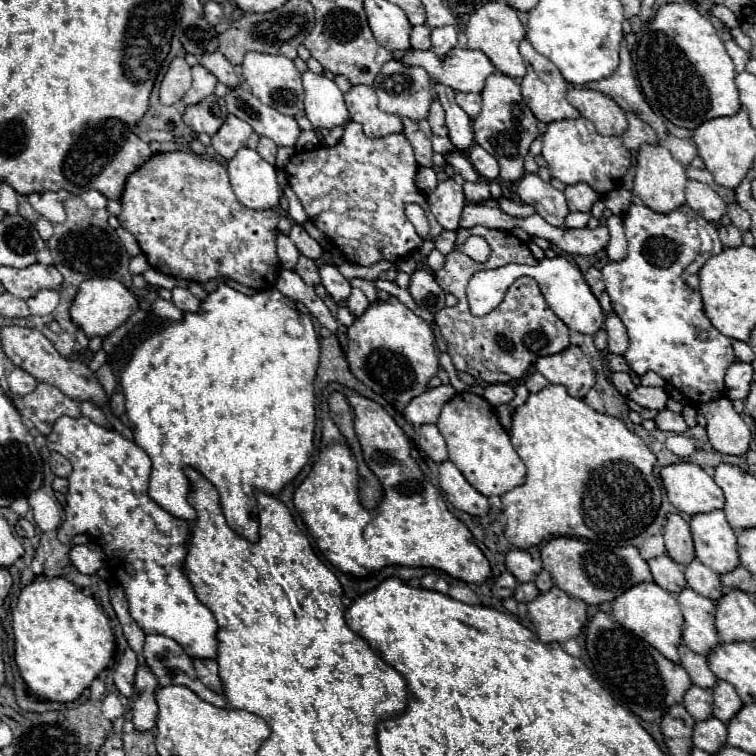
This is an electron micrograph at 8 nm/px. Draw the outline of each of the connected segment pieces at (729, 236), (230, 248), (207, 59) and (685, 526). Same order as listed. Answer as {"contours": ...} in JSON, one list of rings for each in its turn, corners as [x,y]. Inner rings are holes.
{"contours":[[[[733,225],[719,227],[719,239],[725,247],[739,247],[741,245],[741,231]]],[[[185,151],[155,153],[145,165],[141,165],[127,177],[121,203],[123,211],[117,217],[121,227],[133,233],[149,265],[159,273],[195,283],[207,283],[217,277],[227,277],[255,289],[271,289],[275,285],[281,271],[275,251],[279,213],[275,209],[255,211],[241,205],[231,189],[227,169],[221,163]]],[[[213,51],[213,53],[205,53],[205,57],[201,57],[201,65],[205,69],[209,69],[221,83],[225,83],[227,87],[233,87],[237,85],[237,75],[233,71],[233,65],[227,61],[227,57],[219,51]]],[[[679,513],[667,515],[667,525],[665,525],[665,531],[663,531],[663,539],[665,539],[667,555],[673,561],[677,561],[681,565],[687,565],[695,557],[689,523]]]]}

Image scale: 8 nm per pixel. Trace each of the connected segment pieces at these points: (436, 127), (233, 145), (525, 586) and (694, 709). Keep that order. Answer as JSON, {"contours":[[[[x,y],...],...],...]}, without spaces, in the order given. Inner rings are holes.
{"contours":[[[[435,99],[431,103],[431,109],[429,109],[429,117],[427,117],[429,125],[431,125],[431,131],[435,135],[441,135],[445,137],[447,135],[447,127],[445,127],[445,111],[441,109],[441,103]]],[[[227,115],[221,129],[211,137],[211,145],[221,157],[231,159],[241,147],[245,147],[251,133],[253,129],[249,123],[237,119],[235,115]]],[[[519,583],[513,597],[515,597],[517,601],[529,603],[529,601],[533,601],[533,599],[537,597],[537,593],[539,593],[539,589],[535,587],[535,583]]],[[[691,685],[683,697],[683,705],[695,721],[703,721],[711,717],[711,703],[713,703],[711,691],[701,689],[697,685]]]]}

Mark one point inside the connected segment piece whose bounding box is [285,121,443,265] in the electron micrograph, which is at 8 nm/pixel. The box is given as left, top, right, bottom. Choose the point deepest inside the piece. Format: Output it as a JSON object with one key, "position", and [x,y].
{"position":[356,192]}

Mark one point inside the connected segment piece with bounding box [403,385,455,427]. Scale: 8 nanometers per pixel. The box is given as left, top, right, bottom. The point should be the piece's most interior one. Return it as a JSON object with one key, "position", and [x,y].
{"position":[424,409]}

